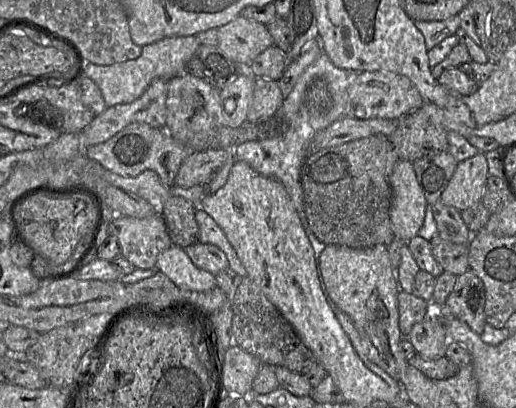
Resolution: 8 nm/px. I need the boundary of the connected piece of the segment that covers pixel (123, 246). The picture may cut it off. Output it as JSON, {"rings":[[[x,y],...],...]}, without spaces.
{"rings":[[[160,213],[145,218],[115,216],[108,233],[117,238],[120,255],[137,269],[151,269],[158,255],[172,245]]]}

